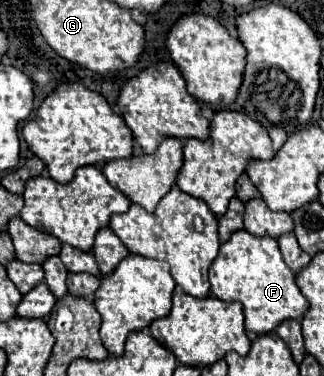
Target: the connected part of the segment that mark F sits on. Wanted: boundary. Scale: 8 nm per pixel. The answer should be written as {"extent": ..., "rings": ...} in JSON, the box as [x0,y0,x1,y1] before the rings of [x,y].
{"extent":[208,229,308,335],"rings":[[[246,229],[234,231],[230,239],[220,245],[218,257],[208,269],[208,277],[214,297],[242,303],[246,329],[258,335],[272,333],[284,319],[298,319],[308,309],[306,297],[296,285],[296,277],[284,263],[278,241],[272,237],[258,237]]]}

